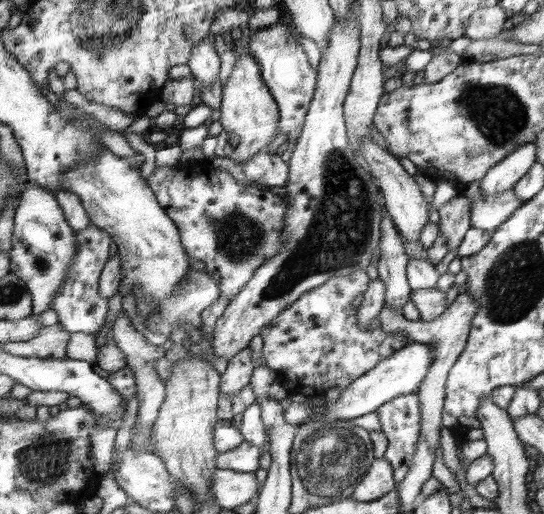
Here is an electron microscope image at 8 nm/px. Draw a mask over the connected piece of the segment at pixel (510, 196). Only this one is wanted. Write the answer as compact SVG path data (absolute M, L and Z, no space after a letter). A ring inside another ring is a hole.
M513 190L504 191L496 196L479 196L471 199L471 227L486 232L494 232L504 221L514 215L523 204Z

